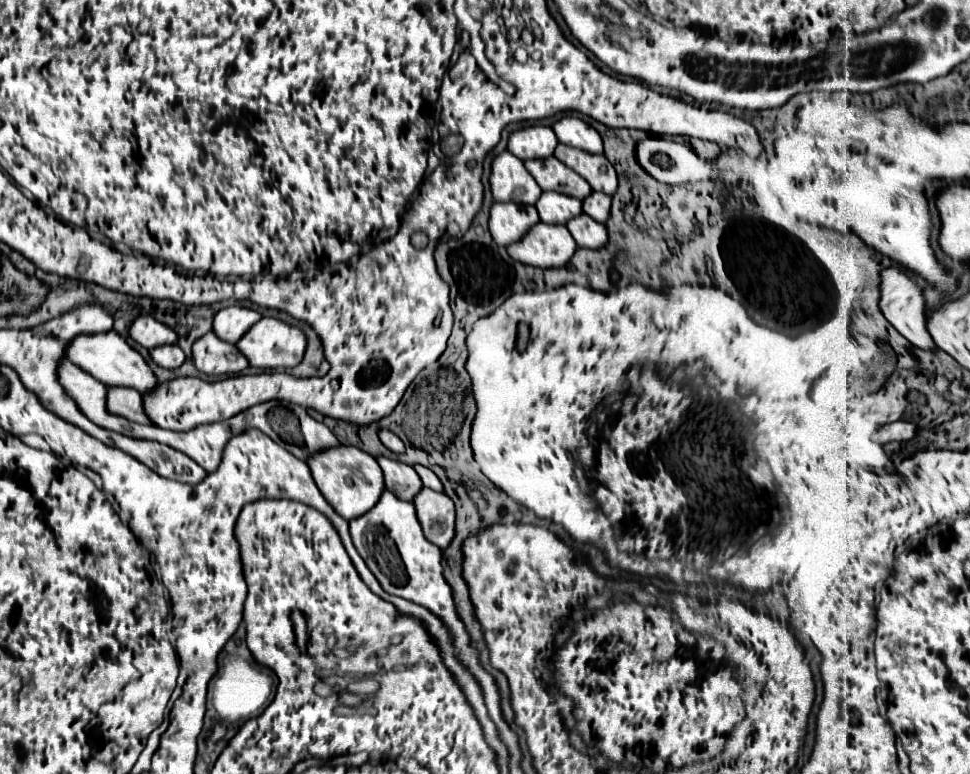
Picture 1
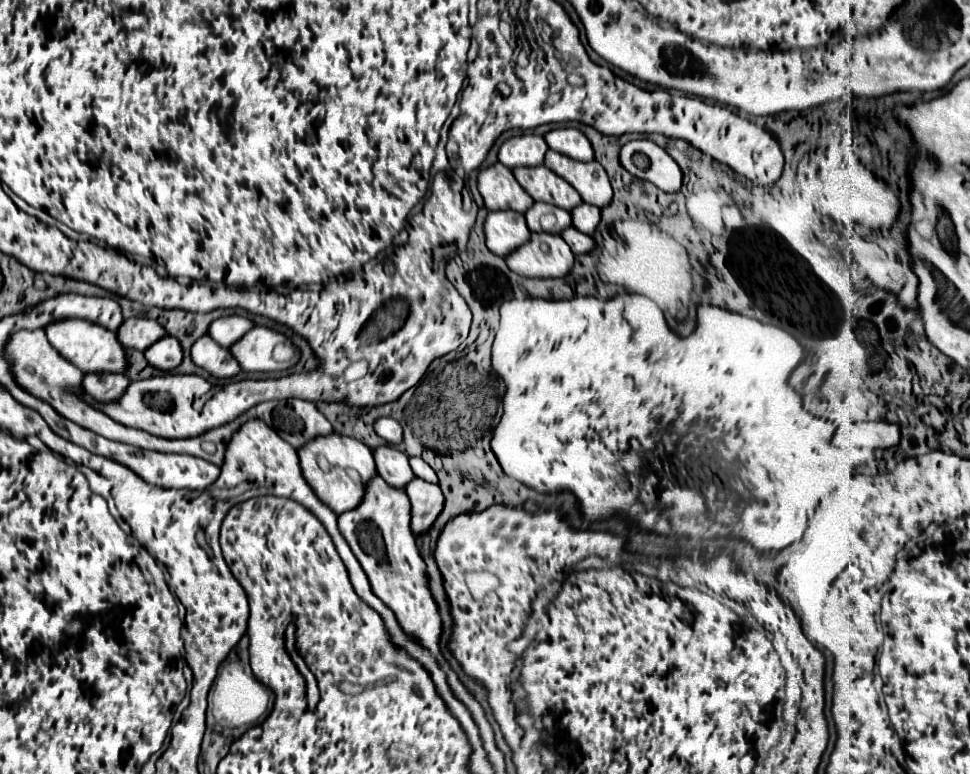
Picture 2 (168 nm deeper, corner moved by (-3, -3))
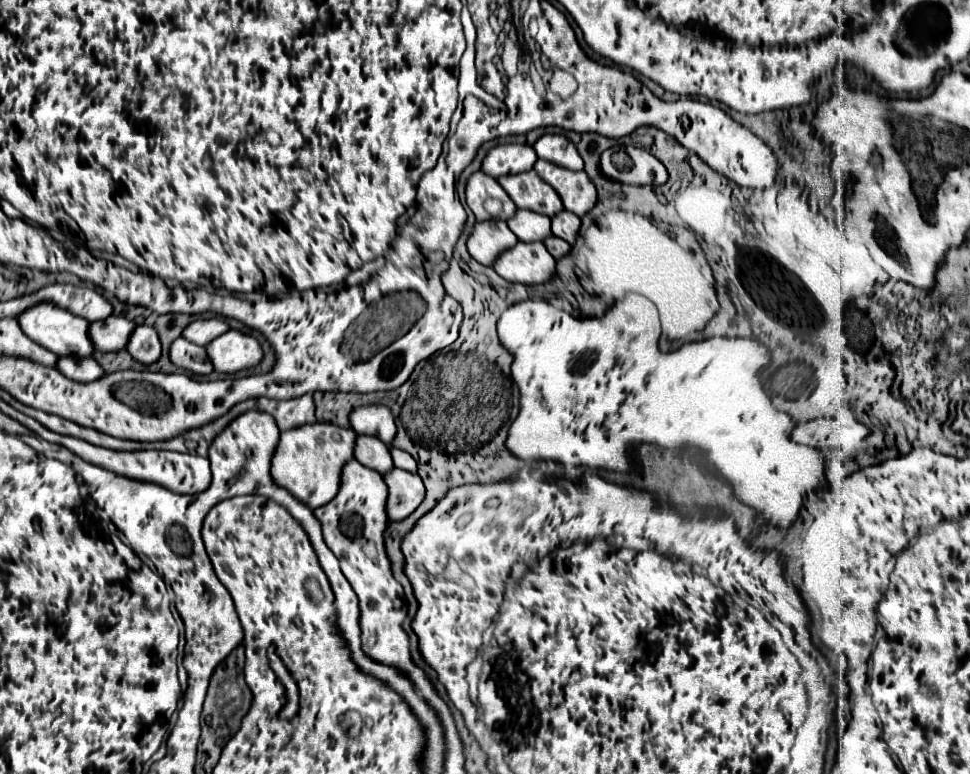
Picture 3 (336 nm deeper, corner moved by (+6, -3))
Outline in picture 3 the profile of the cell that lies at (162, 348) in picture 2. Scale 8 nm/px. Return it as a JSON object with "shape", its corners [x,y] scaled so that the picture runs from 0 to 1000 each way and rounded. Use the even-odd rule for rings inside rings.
{"shape":[[[143,420],[135,433],[131,453],[135,456],[137,464],[141,464],[147,472],[156,472],[156,469],[164,466],[166,446],[164,446],[164,435],[162,435],[160,425],[156,425],[152,420]]]}

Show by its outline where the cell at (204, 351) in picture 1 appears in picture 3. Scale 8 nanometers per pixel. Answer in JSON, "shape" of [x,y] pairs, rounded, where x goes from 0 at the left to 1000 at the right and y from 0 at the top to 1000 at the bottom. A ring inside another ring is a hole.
{"shape":[[[185,435],[176,446],[176,466],[182,474],[189,474],[193,479],[199,479],[203,484],[215,484],[220,479],[220,472],[213,461],[213,453],[207,446],[201,446],[193,441],[191,435]]]}

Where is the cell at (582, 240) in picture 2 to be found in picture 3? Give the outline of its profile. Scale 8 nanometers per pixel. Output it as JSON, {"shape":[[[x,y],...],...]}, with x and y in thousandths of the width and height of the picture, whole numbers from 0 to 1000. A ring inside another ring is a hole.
{"shape":[[[564,306],[560,314],[562,314],[564,324],[566,324],[572,335],[578,335],[578,332],[582,332],[582,329],[589,324],[589,317],[587,317],[585,311],[576,309],[576,306]]]}

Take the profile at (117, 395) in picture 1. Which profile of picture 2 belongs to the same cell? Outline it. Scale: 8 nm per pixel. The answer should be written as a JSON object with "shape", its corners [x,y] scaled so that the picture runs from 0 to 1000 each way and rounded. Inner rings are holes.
{"shape":[[[89,482],[85,500],[101,518],[115,518],[132,500],[132,487],[126,482]]]}

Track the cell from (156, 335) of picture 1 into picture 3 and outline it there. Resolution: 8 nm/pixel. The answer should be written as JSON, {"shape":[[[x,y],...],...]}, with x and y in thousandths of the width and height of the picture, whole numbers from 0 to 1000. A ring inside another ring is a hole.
{"shape":[[[114,407],[108,415],[94,417],[92,435],[100,453],[125,453],[135,438],[135,425],[139,425],[137,415],[131,410]]]}

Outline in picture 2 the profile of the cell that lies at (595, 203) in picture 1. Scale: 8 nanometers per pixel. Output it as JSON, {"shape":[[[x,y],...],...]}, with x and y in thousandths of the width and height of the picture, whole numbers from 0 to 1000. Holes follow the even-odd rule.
{"shape":[[[600,262],[594,270],[590,270],[588,278],[590,278],[590,293],[594,293],[602,304],[610,304],[619,288],[619,270],[606,262]]]}

